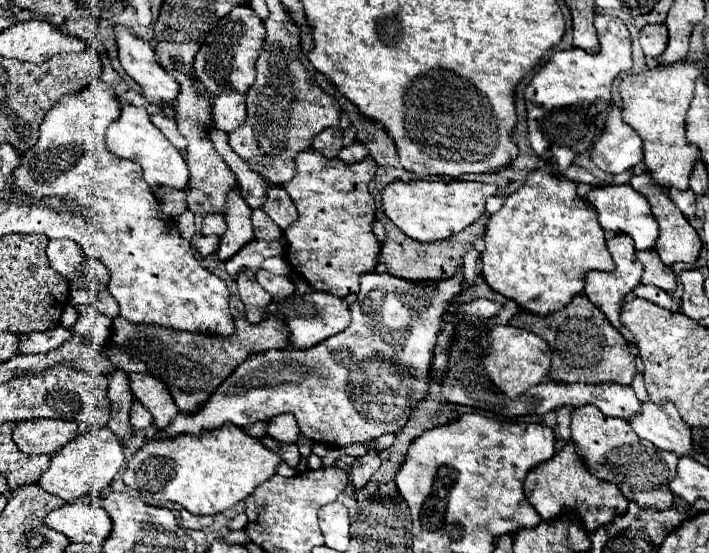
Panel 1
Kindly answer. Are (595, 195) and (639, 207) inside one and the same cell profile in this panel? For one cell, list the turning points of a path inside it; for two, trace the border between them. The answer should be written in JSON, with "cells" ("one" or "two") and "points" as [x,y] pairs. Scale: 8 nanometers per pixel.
{"cells":"one","points":[[625,195]]}

